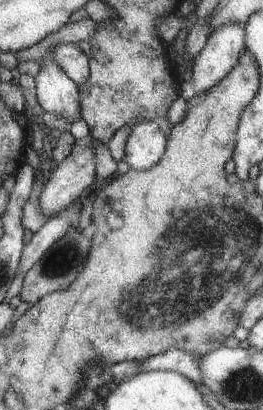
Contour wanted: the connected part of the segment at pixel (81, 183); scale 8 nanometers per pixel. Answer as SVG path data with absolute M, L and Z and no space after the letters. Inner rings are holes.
M89 137L82 141L77 141L66 159L50 165L42 192L39 196L39 208L42 208L42 214L47 219L50 219L52 214L58 214L68 205L75 202L80 194L96 180L96 154L94 154L94 146L92 144L94 144L94 141Z

